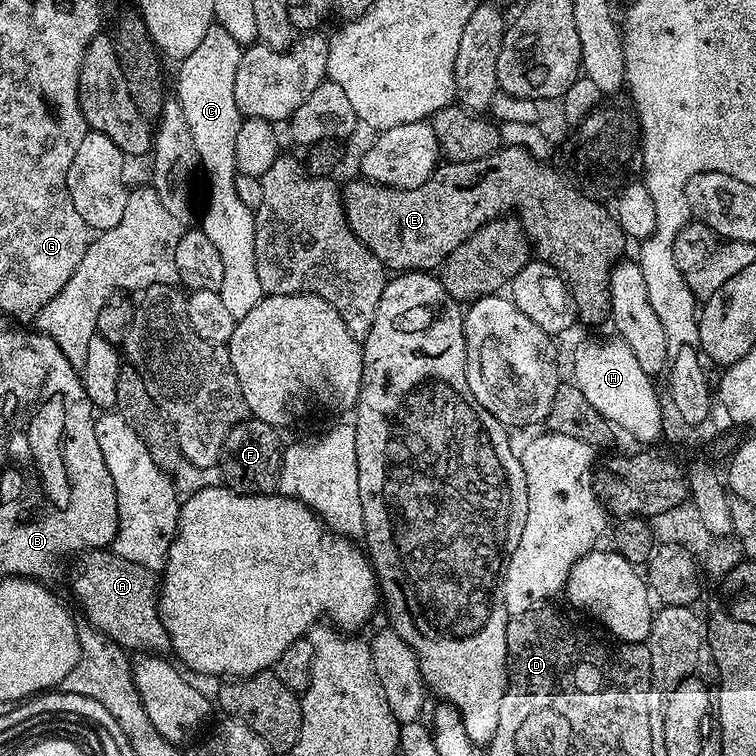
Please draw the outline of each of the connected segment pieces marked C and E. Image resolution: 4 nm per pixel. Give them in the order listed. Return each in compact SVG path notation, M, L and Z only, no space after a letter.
M213 23L202 37L202 42L185 60L179 61L180 73L176 76L175 99L186 114L186 126L194 137L198 150L203 179L206 181L206 203L202 208L202 227L206 238L214 242L222 258L222 286L220 296L223 304L240 320L258 302L265 292L258 282L258 262L254 262L255 211L238 198L236 190L235 138L242 117L238 102L234 102L234 74L240 61L242 45L220 24Z
M501 146L494 154L474 158L474 162L441 163L429 180L410 190L381 188L379 184L371 184L369 180L355 178L342 188L344 213L353 234L380 259L385 269L396 274L439 269L445 258L458 250L458 246L462 246L462 242L466 242L466 238L470 238L486 222L498 220L505 214L514 214L523 226L535 255L557 268L561 278L568 283L579 319L588 324L596 324L603 316L605 319L610 308L610 266L625 255L624 231L615 215L609 209L607 212L596 198L587 191L579 192L550 165L535 158L537 157L525 148Z

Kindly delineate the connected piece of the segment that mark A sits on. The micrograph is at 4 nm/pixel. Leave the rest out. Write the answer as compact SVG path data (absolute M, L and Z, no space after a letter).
M103 549L82 552L73 564L76 565L72 568L72 592L84 611L83 619L87 623L102 630L102 634L121 644L129 653L164 654L169 651L166 626L162 624L160 614L161 585L158 583L157 573L146 570L146 566L138 566L135 562L126 562L126 558L116 552Z

